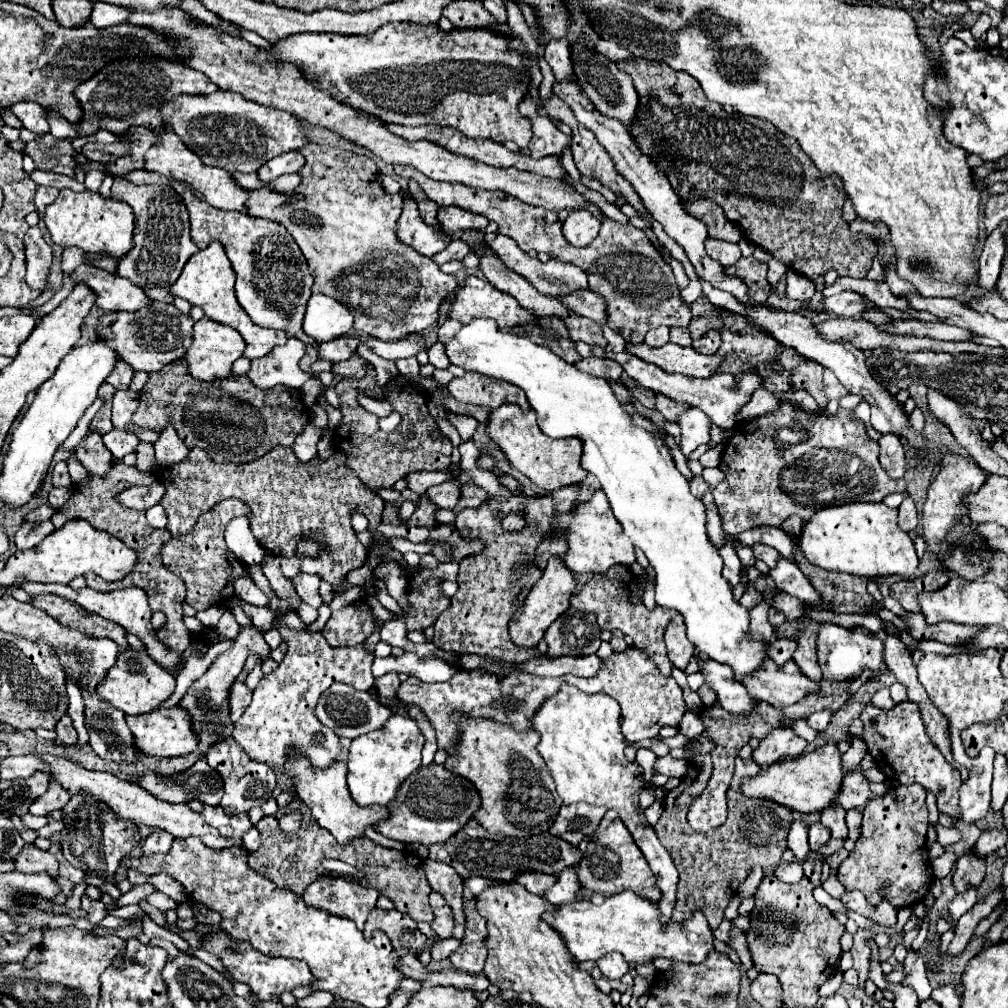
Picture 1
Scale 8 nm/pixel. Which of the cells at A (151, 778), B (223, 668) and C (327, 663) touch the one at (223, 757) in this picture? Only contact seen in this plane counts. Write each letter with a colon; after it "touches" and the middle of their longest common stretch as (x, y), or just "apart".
A: touches (220, 777)
B: touches (216, 743)
C: touches (255, 760)

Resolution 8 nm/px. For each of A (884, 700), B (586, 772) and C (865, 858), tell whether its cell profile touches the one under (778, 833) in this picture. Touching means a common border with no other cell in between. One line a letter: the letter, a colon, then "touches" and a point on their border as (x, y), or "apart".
A: apart
B: touches (673, 863)
C: apart

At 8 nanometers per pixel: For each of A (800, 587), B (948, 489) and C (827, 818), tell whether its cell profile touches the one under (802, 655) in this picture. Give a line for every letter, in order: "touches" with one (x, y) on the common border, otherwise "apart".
A: apart
B: apart
C: apart

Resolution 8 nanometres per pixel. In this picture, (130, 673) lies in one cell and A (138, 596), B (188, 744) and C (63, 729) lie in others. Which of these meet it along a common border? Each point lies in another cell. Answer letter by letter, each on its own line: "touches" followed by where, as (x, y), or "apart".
A: touches (156, 661)
B: touches (141, 713)
C: apart

